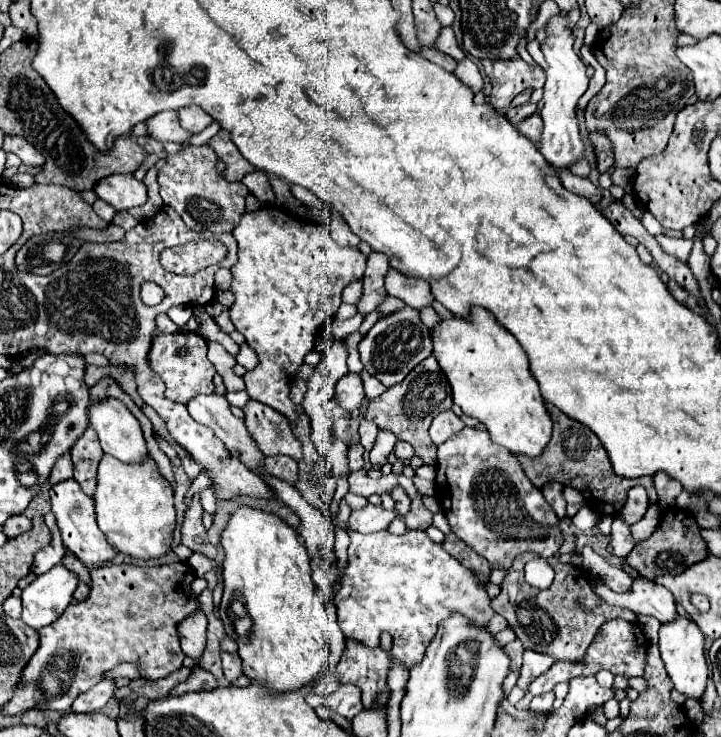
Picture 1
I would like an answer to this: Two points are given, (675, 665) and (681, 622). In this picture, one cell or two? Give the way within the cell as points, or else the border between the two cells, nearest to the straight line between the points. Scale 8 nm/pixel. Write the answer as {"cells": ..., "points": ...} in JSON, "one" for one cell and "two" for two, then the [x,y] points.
{"cells":"one","points":[[682,644]]}

